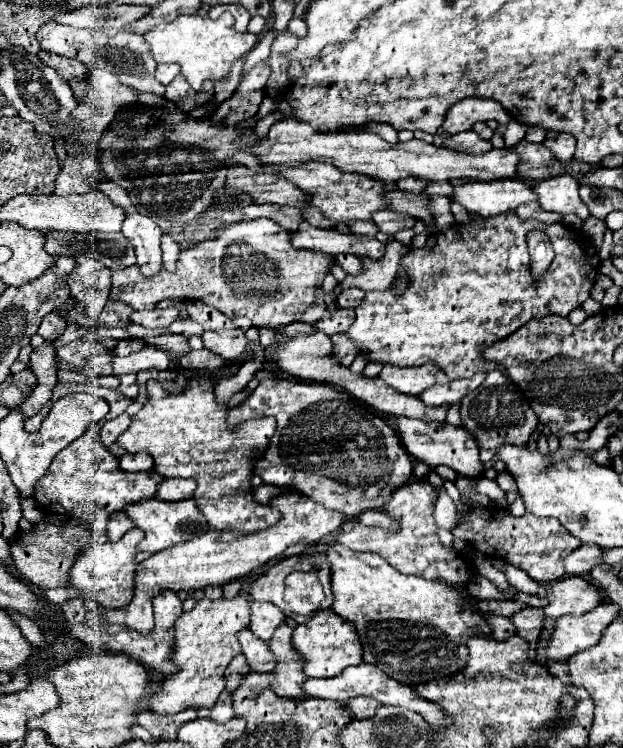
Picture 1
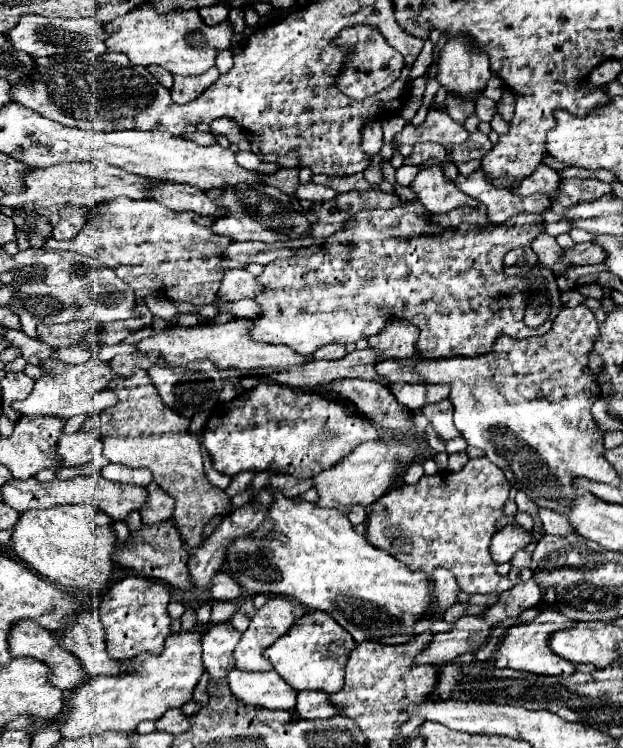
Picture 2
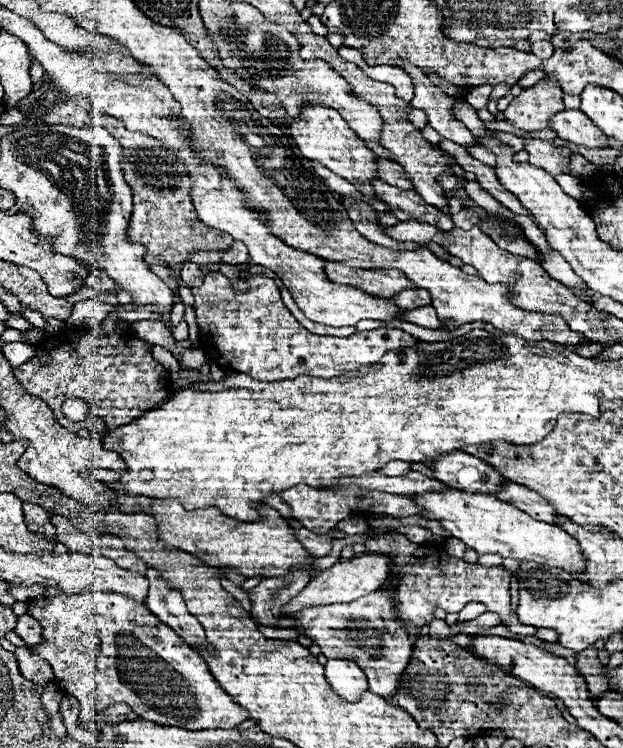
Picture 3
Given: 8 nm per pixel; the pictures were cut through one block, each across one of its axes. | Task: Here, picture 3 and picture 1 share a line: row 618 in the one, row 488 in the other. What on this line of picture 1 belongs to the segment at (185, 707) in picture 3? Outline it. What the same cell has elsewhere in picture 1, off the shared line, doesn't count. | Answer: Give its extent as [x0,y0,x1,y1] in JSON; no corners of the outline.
[36,424,164,542]

